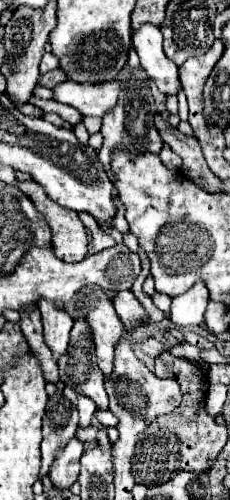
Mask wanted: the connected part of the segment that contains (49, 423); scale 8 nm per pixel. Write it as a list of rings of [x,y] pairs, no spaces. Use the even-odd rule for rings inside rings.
[[[61,394],[49,398],[43,418],[43,442],[41,442],[41,472],[39,478],[49,474],[49,468],[59,450],[63,450],[75,436],[79,426],[77,408]]]

